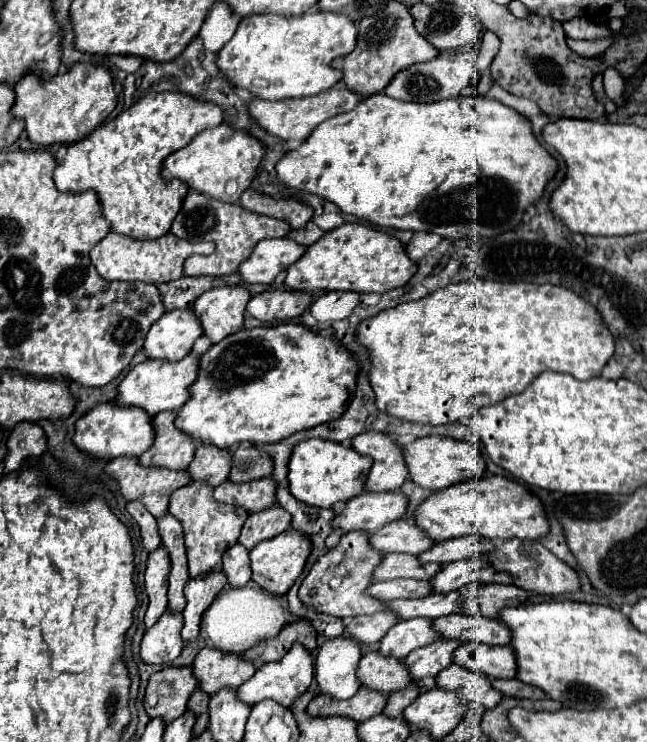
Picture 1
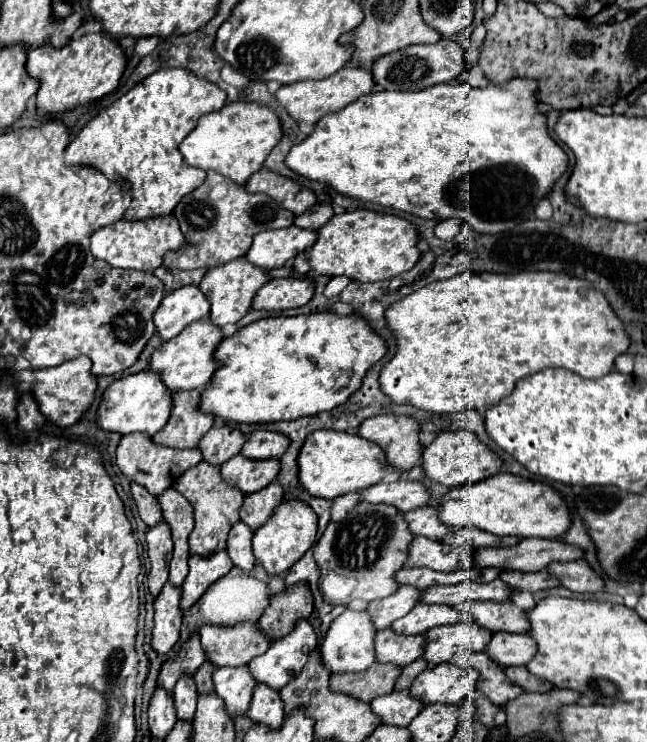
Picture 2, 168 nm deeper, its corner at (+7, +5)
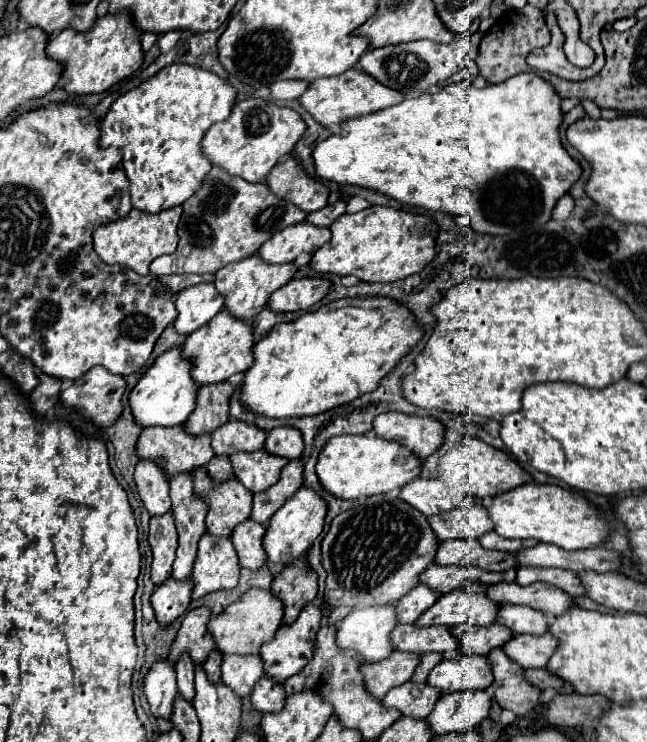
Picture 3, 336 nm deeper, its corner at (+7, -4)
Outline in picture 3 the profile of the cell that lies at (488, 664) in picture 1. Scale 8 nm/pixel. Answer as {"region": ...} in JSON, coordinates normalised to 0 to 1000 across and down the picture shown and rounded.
{"region":[[[852,852],[839,857],[802,854],[802,857],[793,857],[777,871],[777,876],[787,881],[790,889],[805,895],[808,900],[839,900],[845,898],[861,871],[864,871],[864,863]]]}

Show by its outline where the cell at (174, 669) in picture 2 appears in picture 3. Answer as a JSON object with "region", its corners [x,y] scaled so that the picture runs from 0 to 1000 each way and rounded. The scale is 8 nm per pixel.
{"region":[[[320,817],[292,822],[283,833],[283,841],[267,865],[267,876],[261,881],[261,892],[274,892],[280,879],[292,879],[301,895],[311,895],[323,879],[332,873],[329,857],[320,849],[320,838],[326,836],[326,822]]]}

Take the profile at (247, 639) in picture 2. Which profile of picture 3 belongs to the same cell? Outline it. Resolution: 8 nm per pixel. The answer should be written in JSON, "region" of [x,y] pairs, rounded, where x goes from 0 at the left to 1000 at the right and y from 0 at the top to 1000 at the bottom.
{"region":[[[388,792],[354,814],[342,827],[329,830],[320,841],[332,860],[335,876],[345,881],[400,881],[406,865],[419,863],[437,838],[437,811],[416,795]]]}

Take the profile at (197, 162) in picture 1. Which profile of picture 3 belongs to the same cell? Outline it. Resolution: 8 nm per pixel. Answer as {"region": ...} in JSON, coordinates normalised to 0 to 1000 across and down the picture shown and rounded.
{"region":[[[385,132],[366,137],[351,162],[332,164],[320,175],[314,186],[314,205],[332,224],[345,224],[354,235],[372,237],[382,245],[410,245],[431,213],[456,199],[471,173],[468,159],[456,148],[428,143],[410,132]]]}

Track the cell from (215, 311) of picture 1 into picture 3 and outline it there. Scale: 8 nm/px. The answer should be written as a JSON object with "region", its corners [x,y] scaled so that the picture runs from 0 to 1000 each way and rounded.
{"region":[[[394,342],[394,345],[385,345],[379,350],[369,350],[369,353],[360,353],[360,356],[345,358],[335,367],[332,385],[348,399],[348,418],[354,418],[366,429],[376,429],[376,431],[385,434],[388,429],[394,429],[413,412],[419,396],[425,391],[431,391],[434,385],[440,385],[456,372],[456,367],[459,367],[456,353],[413,356],[406,348],[400,348]]]}

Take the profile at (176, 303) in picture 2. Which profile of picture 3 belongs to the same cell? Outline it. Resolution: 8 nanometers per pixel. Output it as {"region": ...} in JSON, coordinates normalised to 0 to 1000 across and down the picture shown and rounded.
{"region":[[[329,380],[292,385],[274,396],[274,431],[267,434],[277,450],[295,450],[317,439],[348,410],[348,399],[332,391]]]}

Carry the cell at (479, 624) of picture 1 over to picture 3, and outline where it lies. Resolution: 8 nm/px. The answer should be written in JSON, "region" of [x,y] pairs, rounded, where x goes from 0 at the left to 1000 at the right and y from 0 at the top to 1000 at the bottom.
{"region":[[[777,814],[768,838],[790,846],[796,854],[842,854],[849,849],[849,830],[821,817]]]}

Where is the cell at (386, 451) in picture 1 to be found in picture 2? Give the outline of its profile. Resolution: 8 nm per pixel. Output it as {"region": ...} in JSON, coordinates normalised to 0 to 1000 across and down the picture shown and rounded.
{"region":[[[583,559],[558,570],[552,586],[583,597],[611,635],[629,635],[648,621],[648,573],[623,559]]]}

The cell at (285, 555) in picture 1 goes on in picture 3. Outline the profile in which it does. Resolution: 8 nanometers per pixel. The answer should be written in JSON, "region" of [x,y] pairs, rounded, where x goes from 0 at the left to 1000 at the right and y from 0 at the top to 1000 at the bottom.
{"region":[[[465,655],[416,701],[413,720],[410,720],[410,728],[406,728],[410,730],[406,739],[413,744],[413,752],[419,757],[428,757],[428,760],[444,760],[453,752],[474,747],[481,733],[487,730],[487,725],[499,714],[502,693],[505,693],[505,677],[484,658]]]}

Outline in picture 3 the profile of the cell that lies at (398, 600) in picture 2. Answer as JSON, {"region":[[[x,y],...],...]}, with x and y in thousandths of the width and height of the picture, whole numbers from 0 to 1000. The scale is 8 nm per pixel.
{"region":[[[648,787],[641,795],[635,795],[614,811],[617,838],[641,838],[660,819],[666,819],[679,809],[679,803],[682,801],[672,798],[669,792]]]}

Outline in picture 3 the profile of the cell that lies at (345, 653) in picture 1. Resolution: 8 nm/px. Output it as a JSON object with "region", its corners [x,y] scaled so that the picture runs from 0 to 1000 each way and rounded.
{"region":[[[607,814],[546,819],[524,841],[521,868],[555,879],[561,892],[583,892],[607,879],[604,849],[614,841],[614,822]]]}

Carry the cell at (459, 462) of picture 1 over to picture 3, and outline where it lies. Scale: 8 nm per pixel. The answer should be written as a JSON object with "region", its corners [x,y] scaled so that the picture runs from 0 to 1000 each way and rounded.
{"region":[[[722,588],[709,601],[703,601],[694,612],[679,625],[679,644],[694,652],[697,660],[716,663],[734,671],[762,671],[768,666],[787,663],[796,655],[821,650],[821,642],[799,625],[793,623],[781,609],[743,596],[740,590]]]}

